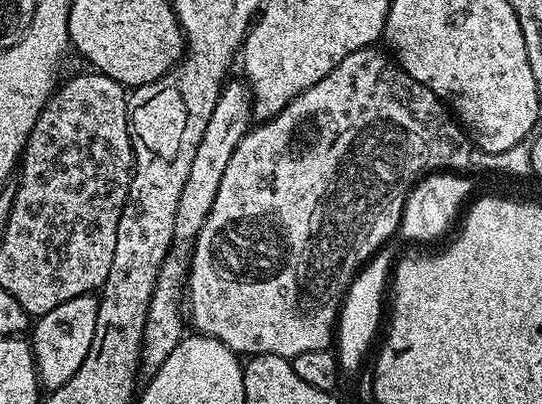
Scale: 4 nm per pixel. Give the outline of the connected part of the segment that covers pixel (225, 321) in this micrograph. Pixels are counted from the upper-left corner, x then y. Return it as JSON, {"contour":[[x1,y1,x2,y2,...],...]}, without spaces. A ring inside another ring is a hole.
{"contour":[[371,46,361,48,352,54,348,54,348,58,344,58,344,62,340,62,340,66,336,66,324,78,320,78,320,82,316,82,316,86,312,86,308,90,304,90,299,96,292,101,284,110,280,110,278,116,259,123,257,126,251,127,250,131,238,145,232,154,232,162,228,162,228,170,224,170,224,178,220,178,220,190,216,190,216,202,212,202,212,210,208,214,208,218,204,222,204,226,200,230,200,234,194,239,194,253,190,256,190,275,186,277,185,299,188,301,188,320,191,325,194,324,199,333,203,336,211,336,220,342,224,342,224,346,228,346,235,354,241,354,243,357,263,356,264,354,272,354,273,356,285,356,293,358,296,354,305,354,308,350,324,350,330,348,332,341,336,336,336,325,342,310,342,302,346,295,346,291,350,288,350,284,354,281,355,276,362,271,362,265,366,261,372,259,375,252,387,243,386,240,390,235,399,231,402,223,402,211,406,205,406,198,410,191,413,190,415,184,422,179,423,176,431,175,435,172,448,172,451,170,466,170,471,167,470,153,472,151,472,141,464,131,461,123,448,111,447,105,439,100,436,94,432,94,432,90,428,90,420,82,416,82,416,78,412,78,402,69,385,51,377,52,377,47]]}

